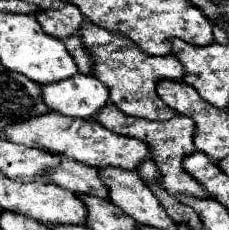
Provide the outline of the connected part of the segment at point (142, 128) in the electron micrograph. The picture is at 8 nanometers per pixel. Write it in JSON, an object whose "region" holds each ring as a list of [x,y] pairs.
{"region":[[[109,102],[109,106],[101,114],[97,114],[95,120],[105,124],[105,128],[109,128],[111,132],[117,132],[123,136],[133,136],[133,138],[139,138],[141,142],[149,144],[151,156],[153,156],[157,168],[161,170],[161,184],[165,186],[165,190],[171,196],[179,196],[179,194],[195,196],[195,198],[207,198],[209,196],[207,190],[191,174],[187,174],[183,168],[183,160],[195,152],[195,144],[193,144],[195,122],[191,118],[179,116],[179,118],[173,118],[169,122],[153,122],[153,120],[145,120],[145,118],[127,116],[113,102]]]}

